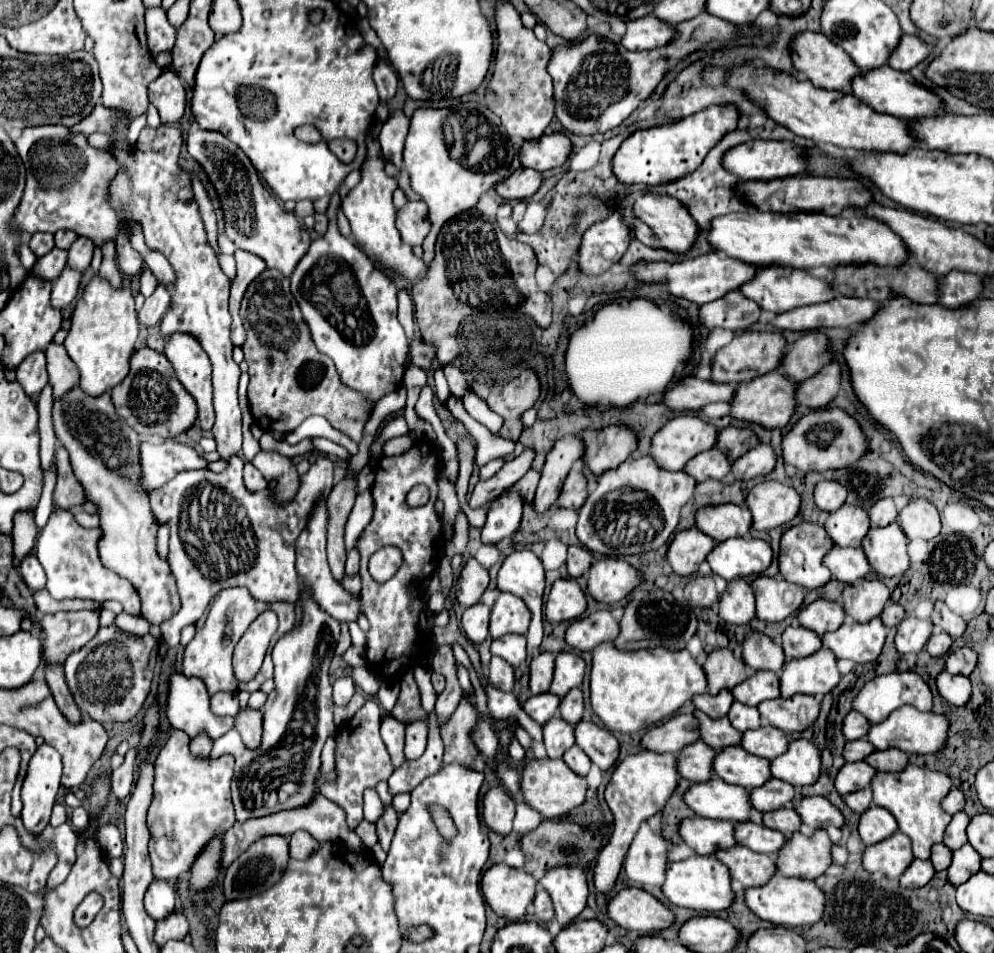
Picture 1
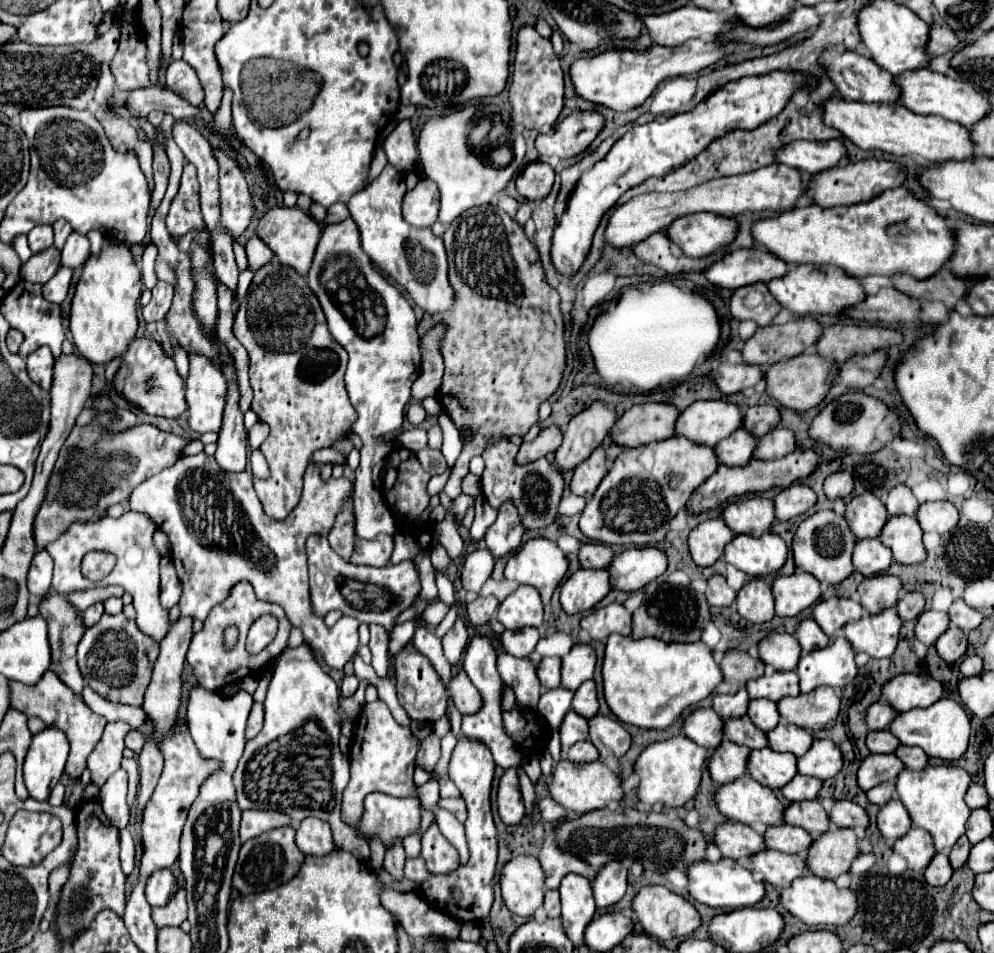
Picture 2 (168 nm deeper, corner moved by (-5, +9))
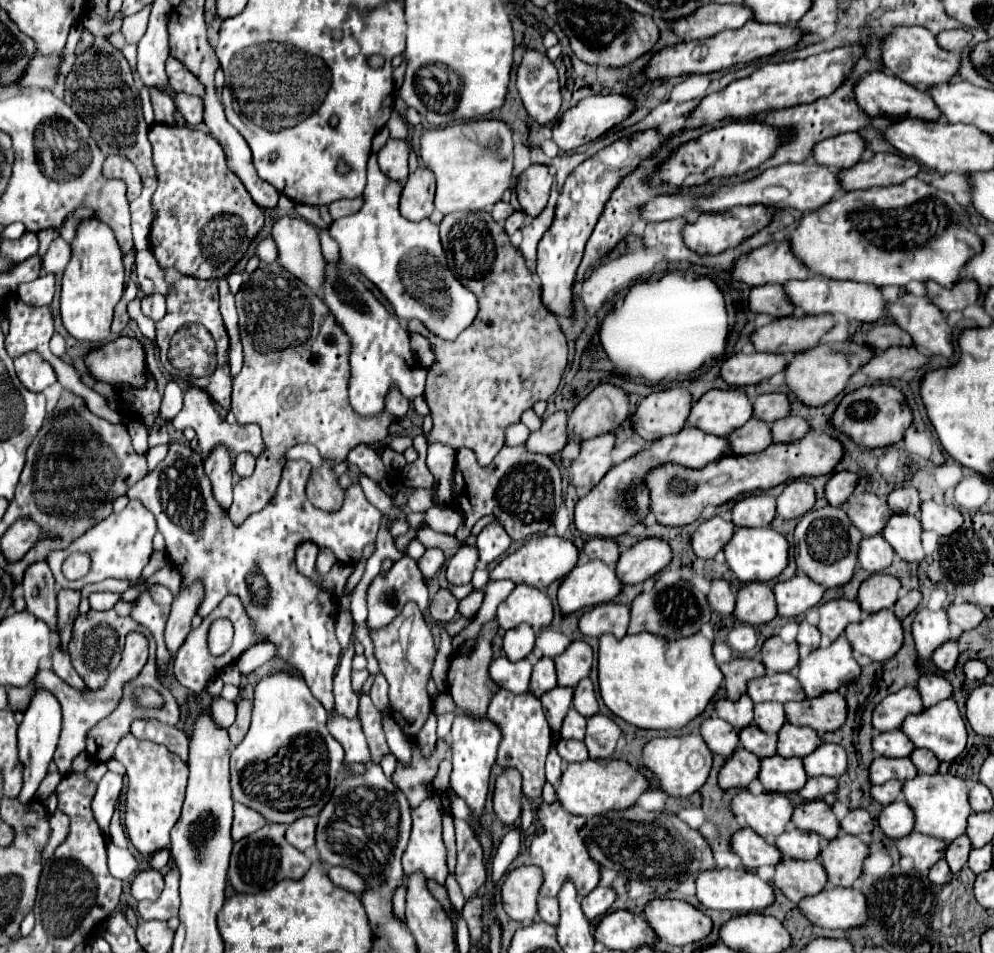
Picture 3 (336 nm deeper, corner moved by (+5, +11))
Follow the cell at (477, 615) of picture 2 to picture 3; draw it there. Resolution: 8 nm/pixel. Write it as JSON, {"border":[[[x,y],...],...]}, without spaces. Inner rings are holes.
{"border":[[[474,589],[468,597],[464,597],[464,599],[460,601],[458,613],[460,613],[462,617],[466,617],[466,619],[474,617],[474,615],[478,613],[480,605],[482,605],[482,599],[484,599],[484,591],[482,591],[482,589]]]}

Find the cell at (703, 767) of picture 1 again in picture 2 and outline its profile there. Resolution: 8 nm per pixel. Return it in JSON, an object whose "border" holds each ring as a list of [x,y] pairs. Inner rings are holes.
{"border":[[[724,739],[708,755],[708,761],[706,761],[712,781],[718,785],[724,785],[724,783],[740,777],[746,771],[746,753],[750,753],[750,749]]]}

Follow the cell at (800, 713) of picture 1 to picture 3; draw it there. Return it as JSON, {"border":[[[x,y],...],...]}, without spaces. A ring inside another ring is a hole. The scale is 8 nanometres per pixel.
{"border":[[[838,691],[820,699],[806,699],[804,703],[786,703],[784,709],[788,723],[806,725],[818,733],[840,729],[848,715],[846,699]]]}

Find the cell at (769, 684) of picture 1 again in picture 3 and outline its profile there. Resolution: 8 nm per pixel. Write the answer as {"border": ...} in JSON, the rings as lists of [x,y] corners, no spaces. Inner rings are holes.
{"border":[[[768,673],[764,675],[764,679],[754,679],[752,683],[748,683],[748,695],[754,703],[788,703],[806,699],[800,681],[792,673]]]}

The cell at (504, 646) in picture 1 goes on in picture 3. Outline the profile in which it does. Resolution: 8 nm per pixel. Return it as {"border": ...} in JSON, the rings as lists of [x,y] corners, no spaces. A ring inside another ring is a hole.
{"border":[[[522,623],[522,625],[506,631],[506,635],[504,635],[504,653],[510,661],[520,661],[520,659],[524,659],[532,653],[534,641],[536,641],[534,629],[530,625]]]}

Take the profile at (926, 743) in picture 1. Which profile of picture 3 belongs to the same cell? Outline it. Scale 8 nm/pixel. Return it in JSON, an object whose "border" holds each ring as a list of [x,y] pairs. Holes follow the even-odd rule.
{"border":[[[946,699],[920,715],[910,715],[910,719],[904,721],[902,731],[916,747],[934,751],[940,761],[956,759],[964,751],[968,739],[966,723],[954,699]]]}

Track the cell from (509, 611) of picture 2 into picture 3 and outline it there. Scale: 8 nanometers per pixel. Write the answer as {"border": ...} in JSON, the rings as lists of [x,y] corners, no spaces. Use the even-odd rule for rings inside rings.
{"border":[[[516,585],[516,589],[500,603],[496,619],[502,629],[512,629],[520,623],[542,629],[552,623],[552,603],[540,589],[530,585]]]}

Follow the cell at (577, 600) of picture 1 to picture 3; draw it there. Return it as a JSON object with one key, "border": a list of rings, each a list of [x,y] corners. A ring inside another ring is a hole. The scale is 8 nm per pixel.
{"border":[[[586,561],[576,565],[558,589],[558,603],[564,613],[574,613],[586,607],[612,601],[622,591],[614,567],[602,561]]]}

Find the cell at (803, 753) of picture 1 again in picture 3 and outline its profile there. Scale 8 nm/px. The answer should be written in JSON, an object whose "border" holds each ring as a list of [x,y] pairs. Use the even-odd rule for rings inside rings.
{"border":[[[822,743],[812,755],[804,757],[804,769],[810,777],[840,777],[848,769],[848,757],[844,747],[834,743]]]}

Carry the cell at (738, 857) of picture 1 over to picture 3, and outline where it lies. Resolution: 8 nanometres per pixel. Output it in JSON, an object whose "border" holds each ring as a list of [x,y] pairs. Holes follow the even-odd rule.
{"border":[[[784,857],[782,863],[776,865],[774,885],[794,903],[804,897],[818,895],[828,885],[828,875],[820,859],[814,861],[796,861]]]}

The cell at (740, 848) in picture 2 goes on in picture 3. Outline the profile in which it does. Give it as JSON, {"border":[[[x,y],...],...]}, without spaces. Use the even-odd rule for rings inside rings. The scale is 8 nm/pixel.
{"border":[[[750,827],[740,829],[732,837],[732,849],[740,855],[742,865],[746,865],[748,869],[758,869],[760,865],[778,865],[782,861],[780,849],[766,843]]]}

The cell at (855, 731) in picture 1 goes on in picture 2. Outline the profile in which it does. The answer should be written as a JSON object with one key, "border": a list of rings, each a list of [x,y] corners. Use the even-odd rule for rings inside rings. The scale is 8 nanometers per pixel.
{"border":[[[876,701],[866,709],[866,725],[870,731],[876,729],[888,729],[890,721],[896,717],[896,711],[890,711],[890,705],[886,705],[884,701]]]}

